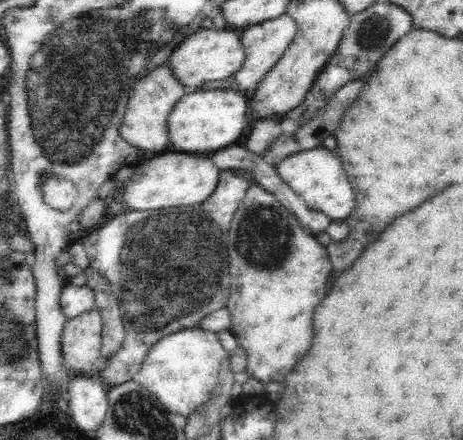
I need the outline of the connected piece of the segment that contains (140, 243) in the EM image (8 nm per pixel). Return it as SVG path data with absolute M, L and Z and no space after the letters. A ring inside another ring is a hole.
M234 169L223 170L213 194L205 202L190 207L191 212L187 212L187 207L160 208L156 211L127 209L81 238L89 266L112 284L125 329L123 346L106 361L105 368L96 373L107 387L131 380L141 368L149 349L159 339L181 329L197 327L205 316L225 306L231 292L225 242L233 215L252 184L251 180Z

